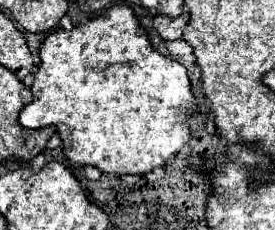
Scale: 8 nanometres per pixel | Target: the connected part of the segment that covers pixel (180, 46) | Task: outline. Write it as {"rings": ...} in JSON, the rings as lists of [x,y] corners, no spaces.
{"rings":[[[181,38],[177,42],[167,42],[167,50],[173,54],[173,56],[183,56],[183,54],[191,54],[191,46]]]}

